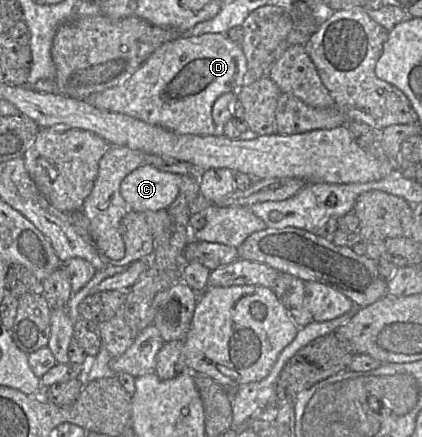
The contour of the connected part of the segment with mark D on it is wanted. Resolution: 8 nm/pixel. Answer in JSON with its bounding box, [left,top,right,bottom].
[84,34,249,136]

